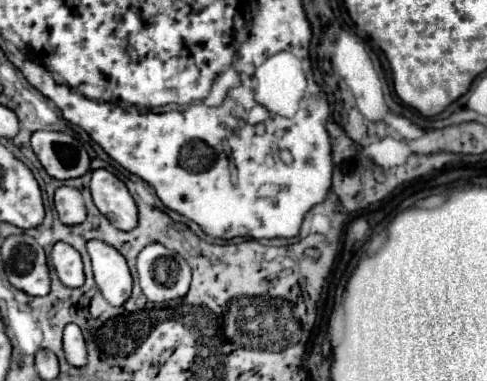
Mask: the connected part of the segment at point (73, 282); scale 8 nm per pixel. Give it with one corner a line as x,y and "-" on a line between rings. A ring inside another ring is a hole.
57,242
51,252
53,268
59,276
59,280
69,288
79,288
85,282
83,274
83,262
79,252
73,246
67,246
65,242

